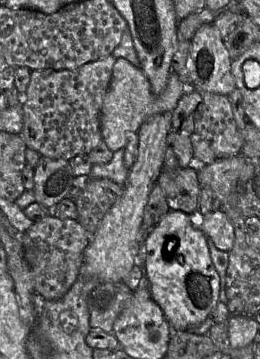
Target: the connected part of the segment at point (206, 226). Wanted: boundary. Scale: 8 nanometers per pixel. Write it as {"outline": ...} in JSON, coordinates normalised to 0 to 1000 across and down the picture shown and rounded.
{"outline":[[[850,582],[777,602],[762,616],[762,632],[819,671],[835,694],[873,705],[892,694],[900,635]]]}

